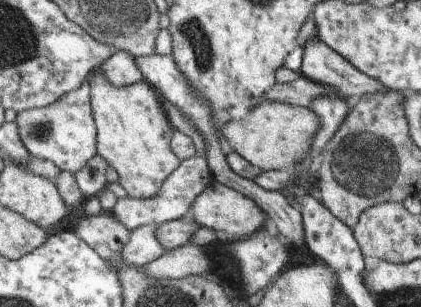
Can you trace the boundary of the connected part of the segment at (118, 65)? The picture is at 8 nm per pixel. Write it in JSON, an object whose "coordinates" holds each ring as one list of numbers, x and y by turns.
{"coordinates":[[116,50,104,63,100,63,100,72,112,86,130,86,134,82,140,82,140,75,134,56,126,50]]}

